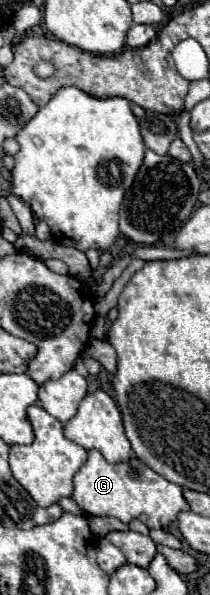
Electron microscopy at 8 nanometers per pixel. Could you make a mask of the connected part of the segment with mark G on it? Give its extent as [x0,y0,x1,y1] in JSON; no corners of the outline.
[72,450,190,528]

